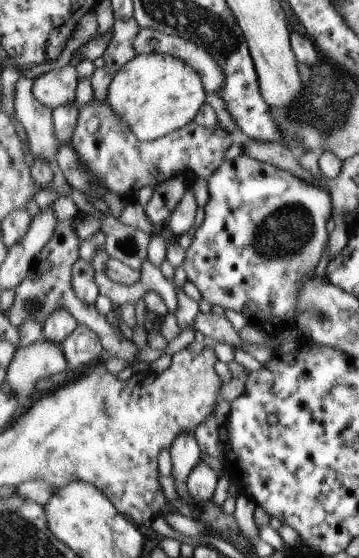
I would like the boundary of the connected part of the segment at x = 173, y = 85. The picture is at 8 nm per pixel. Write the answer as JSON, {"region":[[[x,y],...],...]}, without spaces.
{"region":[[[142,53],[116,74],[108,88],[108,104],[141,141],[153,141],[184,128],[206,104],[202,77],[186,61],[170,54]]]}

